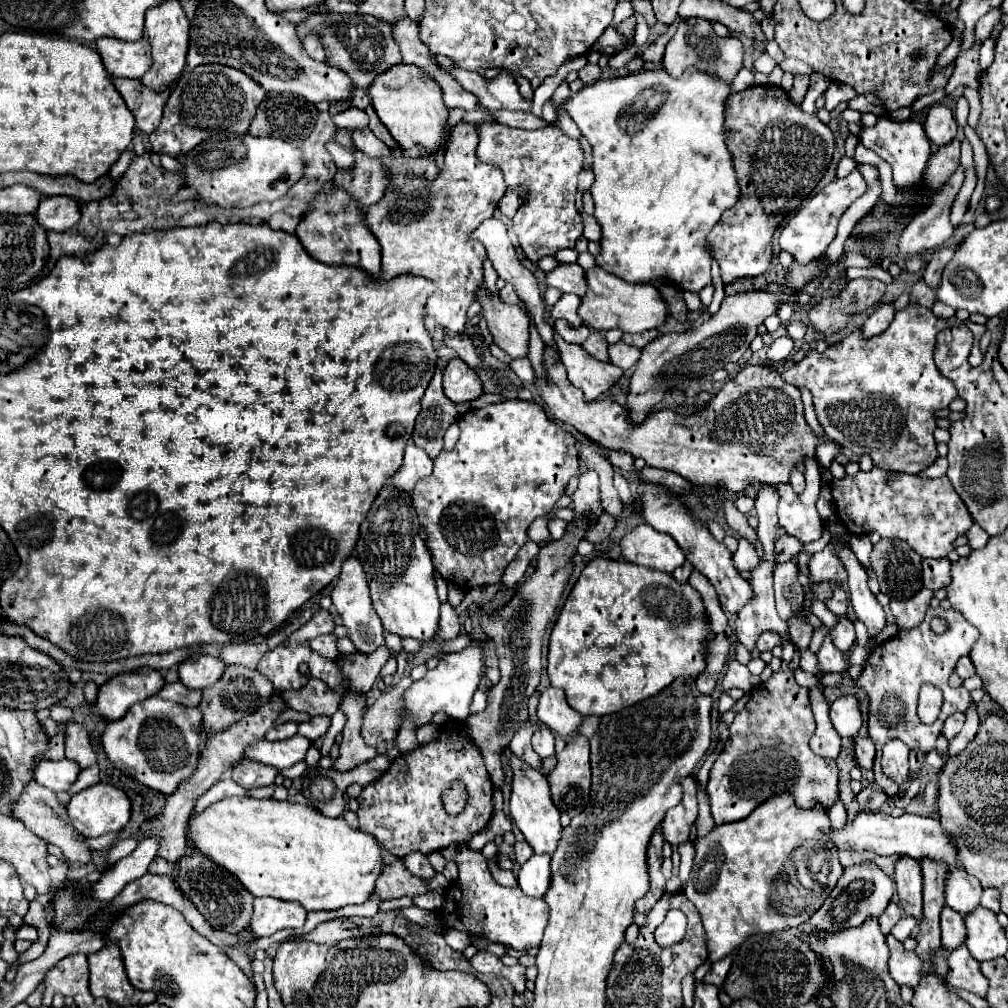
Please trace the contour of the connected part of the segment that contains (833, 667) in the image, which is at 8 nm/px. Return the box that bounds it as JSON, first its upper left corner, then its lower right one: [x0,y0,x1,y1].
[816,634,848,672]

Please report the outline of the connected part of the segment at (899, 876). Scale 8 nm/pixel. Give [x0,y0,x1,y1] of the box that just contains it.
[894,856,922,920]

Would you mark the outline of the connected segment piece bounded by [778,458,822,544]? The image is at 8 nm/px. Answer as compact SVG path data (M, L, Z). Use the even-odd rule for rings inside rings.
M806 458L806 490L802 496L794 492L778 494L778 518L780 528L790 536L798 538L802 544L818 540L822 534L822 520L816 512L816 500L820 496L820 472L812 458Z

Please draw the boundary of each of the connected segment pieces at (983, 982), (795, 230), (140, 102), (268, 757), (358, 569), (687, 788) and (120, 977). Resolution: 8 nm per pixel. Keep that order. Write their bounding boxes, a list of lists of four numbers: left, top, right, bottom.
[[946,944,988,998],[780,168,866,264],[112,80,170,134],[244,734,312,770],[332,556,384,654],[662,776,698,850],[88,942,156,1006]]

